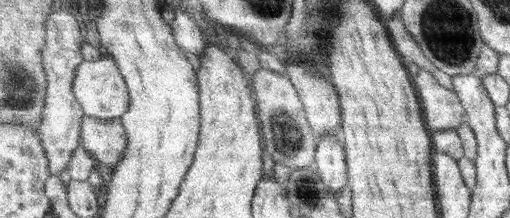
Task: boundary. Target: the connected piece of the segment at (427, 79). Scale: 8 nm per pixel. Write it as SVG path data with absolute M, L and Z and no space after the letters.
M428 70L418 71L414 76L414 85L421 95L422 109L425 110L426 122L432 131L457 131L463 123L467 122L468 114L456 91L443 86Z

